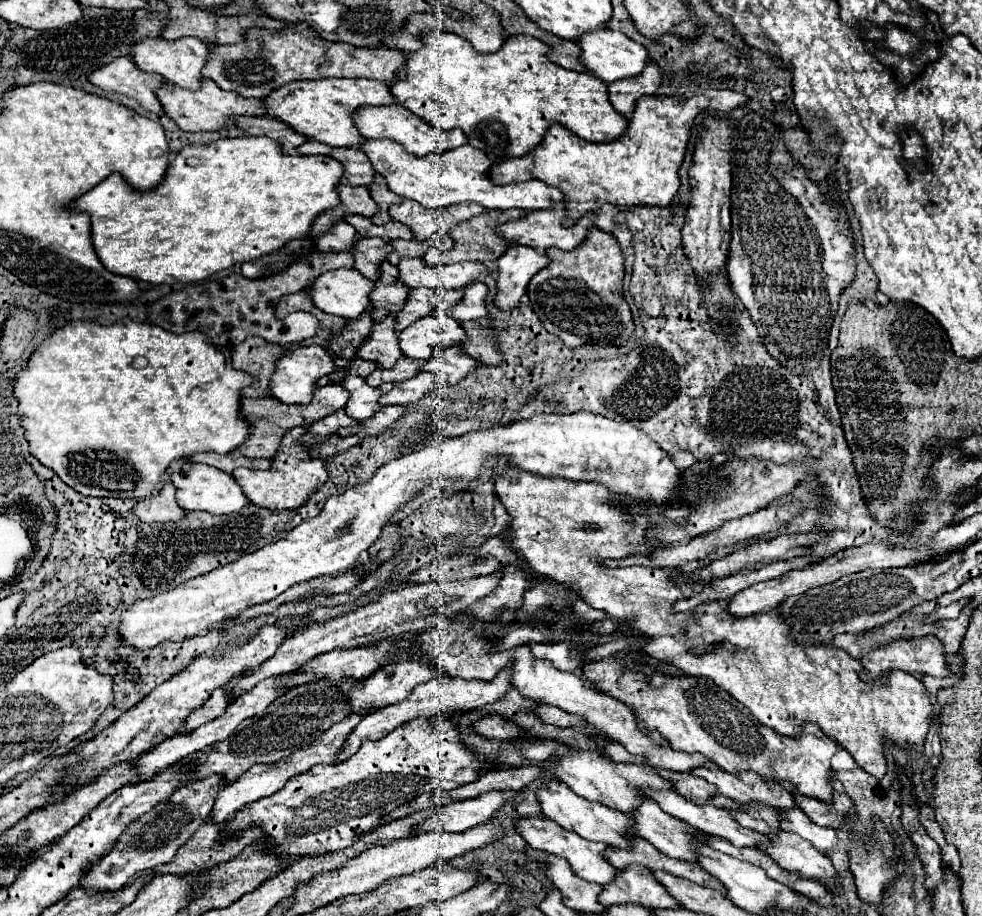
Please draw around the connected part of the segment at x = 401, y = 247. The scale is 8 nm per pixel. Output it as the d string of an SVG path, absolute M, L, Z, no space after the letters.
M390 240L388 242L394 250L386 256L386 260L390 264L398 264L400 258L404 256L410 256L410 258L422 258L428 249L428 246L423 245L421 242L416 242L416 240Z

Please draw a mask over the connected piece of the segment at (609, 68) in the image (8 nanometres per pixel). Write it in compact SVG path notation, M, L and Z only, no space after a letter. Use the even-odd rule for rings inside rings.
M598 28L596 32L586 32L584 36L580 36L578 46L582 50L580 62L584 64L584 68L604 82L614 82L614 80L638 76L640 70L648 62L648 52L644 50L642 44L636 44L626 34L614 32L614 30L608 30L608 28Z

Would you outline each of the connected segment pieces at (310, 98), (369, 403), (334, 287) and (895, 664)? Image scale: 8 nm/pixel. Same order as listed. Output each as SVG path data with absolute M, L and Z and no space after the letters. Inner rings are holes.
M320 78L320 80L294 80L262 98L268 118L276 118L296 130L298 134L318 140L328 146L358 146L364 138L352 122L352 114L360 106L396 104L388 84L368 78Z
M346 376L342 382L340 382L350 398L344 406L344 412L354 418L354 420L366 420L370 418L378 408L378 398L380 398L380 392L376 388L370 388L362 378L358 376Z
M340 268L340 270L330 270L330 272L320 274L310 284L310 288L306 288L306 292L308 292L310 300L314 302L314 306L320 308L322 312L350 320L354 316L360 316L360 312L364 312L368 308L368 288L372 288L372 280L360 276L356 270Z
M922 636L922 638L912 638L912 640L894 640L892 644L878 646L860 658L860 666L864 668L860 672L862 680L878 680L880 676L884 676L884 672L890 672L894 668L904 670L916 678L920 678L922 674L930 674L930 676L938 676L938 678L944 678L950 674L946 660L944 660L942 642L936 636Z

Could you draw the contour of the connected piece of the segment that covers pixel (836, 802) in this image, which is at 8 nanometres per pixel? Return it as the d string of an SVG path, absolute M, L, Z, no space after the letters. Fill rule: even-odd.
M790 786L790 792L796 800L796 804L802 808L802 812L814 820L814 824L818 826L828 826L828 828L838 828L840 820L846 816L846 812L852 808L852 802L848 800L848 796L844 792L836 792L832 796L832 802L822 802L822 800L814 800L810 796L802 796L800 792L796 792L794 786Z

